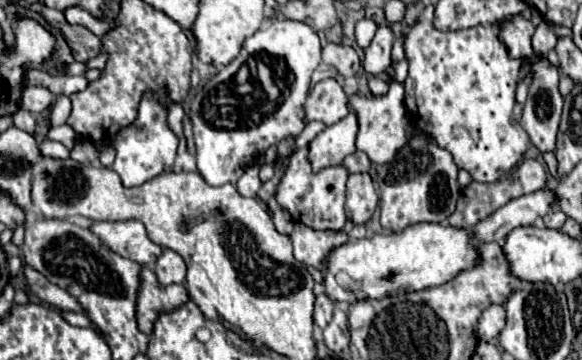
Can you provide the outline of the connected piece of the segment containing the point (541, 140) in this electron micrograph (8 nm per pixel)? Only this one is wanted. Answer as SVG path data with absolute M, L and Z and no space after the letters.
M547 60L533 62L531 70L535 70L535 78L533 78L533 84L529 86L529 96L523 108L521 126L527 132L529 140L541 152L555 152L557 130L559 130L559 120L561 120L561 110L563 110L563 96L559 92L559 70L553 68Z

